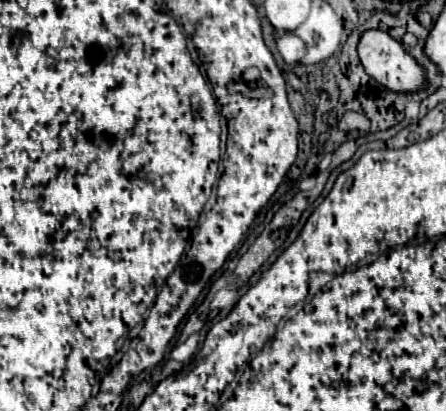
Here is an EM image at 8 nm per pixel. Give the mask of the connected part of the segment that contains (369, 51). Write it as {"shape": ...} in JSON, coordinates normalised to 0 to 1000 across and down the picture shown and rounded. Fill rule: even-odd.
{"shape":[[[852,71],[816,75],[812,90],[807,90],[807,105],[803,105],[803,139],[816,158],[816,173],[830,187],[839,187],[852,207],[861,207],[865,217],[919,226],[919,221],[946,217],[955,207],[946,163],[901,119],[901,105],[879,95],[865,75],[852,75]]]}

